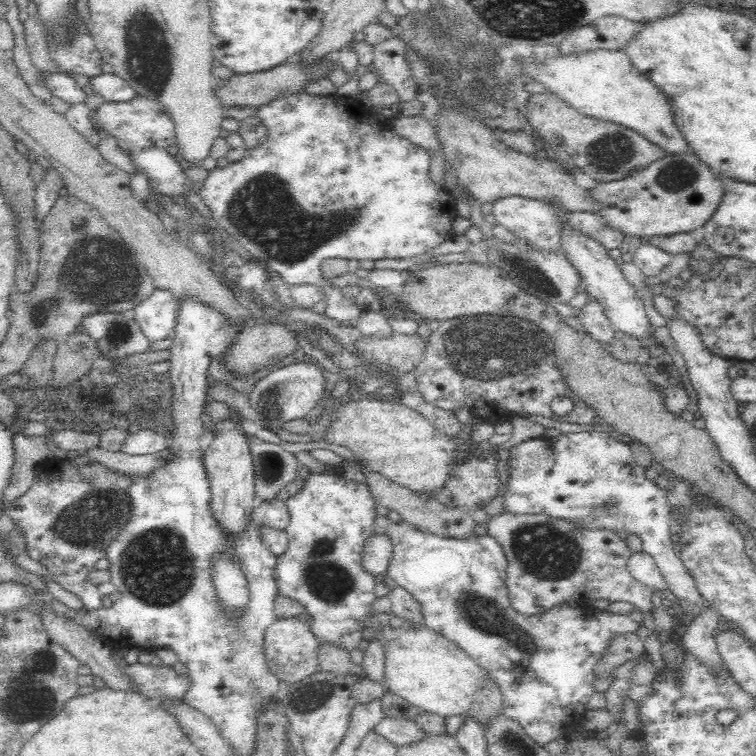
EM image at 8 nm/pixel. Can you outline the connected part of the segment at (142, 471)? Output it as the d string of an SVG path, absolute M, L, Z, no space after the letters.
M97 447L86 450L84 454L108 469L128 476L147 475L150 471L156 470L165 459L172 458L168 450L152 455L128 455L121 451L109 452Z

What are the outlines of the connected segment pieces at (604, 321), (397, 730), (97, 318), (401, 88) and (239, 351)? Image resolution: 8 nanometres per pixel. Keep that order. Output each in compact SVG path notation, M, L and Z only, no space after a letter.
M592 296L588 302L578 310L578 318L581 320L586 332L598 343L610 342L614 336L614 328L610 319L604 313L603 306Z
M382 717L371 728L371 732L397 746L414 742L424 734L412 719L388 717Z
M126 311L98 313L82 318L83 331L95 342L100 359L110 362L112 368L130 368L130 362L124 363L129 357L152 352L154 341L144 335L134 315L133 311Z
M392 37L372 46L373 64L384 77L384 82L394 87L399 100L410 100L418 92L409 75L405 50L406 46L400 38Z
M264 321L258 322L253 327L241 329L239 337L228 349L223 359L223 364L233 372L237 377L251 375L261 368L270 368L279 360L286 358L298 348L296 340L296 331L288 327L286 323L264 324Z

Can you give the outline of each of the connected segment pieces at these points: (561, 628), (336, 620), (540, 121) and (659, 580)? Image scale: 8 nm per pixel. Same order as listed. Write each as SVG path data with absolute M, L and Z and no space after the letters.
M390 521L385 536L393 544L393 555L386 573L421 604L423 625L458 643L476 664L488 672L500 687L503 713L516 719L530 738L542 746L563 737L564 728L578 726L590 696L595 693L591 685L595 679L595 667L608 641L613 636L636 632L644 626L644 616L640 611L618 614L592 606L571 607L567 602L544 614L520 614L512 606L505 583L508 559L503 546L481 531L470 538L444 538L419 530L408 522Z
M328 470L319 474L309 474L306 478L306 486L304 486L304 490L300 490L296 492L296 494L290 496L288 500L286 500L286 505L288 505L288 512L290 513L290 525L285 529L288 538L288 550L278 557L276 557L276 566L275 566L275 576L276 584L278 585L279 594L282 596L287 596L292 600L297 600L302 606L304 606L304 610L308 616L310 616L310 620L308 620L307 625L310 627L312 634L315 636L315 639L319 642L319 644L332 644L336 645L338 648L342 650L346 650L350 652L350 650L354 650L360 644L360 640L363 640L363 634L361 633L364 628L364 622L367 621L368 616L372 614L374 609L372 608L372 602L376 600L377 596L374 593L375 581L374 577L371 574L368 574L361 565L362 558L362 545L364 544L364 540L366 538L370 538L370 536L375 535L374 524L376 523L376 519L378 518L376 512L376 502L373 499L372 491L368 488L366 483L357 483L356 481L348 481L344 479L340 470Z
M545 91L531 94L526 108L527 120L534 128L535 135L541 137L548 151L555 154L557 160L572 173L587 173L596 180L608 180L608 174L613 174L610 180L615 181L616 178L626 178L636 171L644 170L652 162L668 155L660 145L652 143L634 129L583 115L554 93Z
M646 551L635 552L627 558L626 570L632 578L650 587L652 590L662 591L667 588L663 574L655 563L655 560Z

